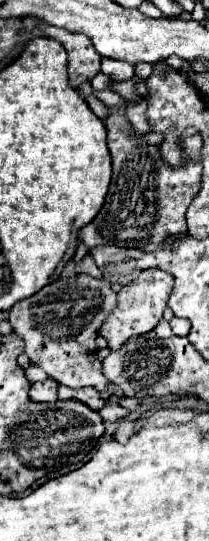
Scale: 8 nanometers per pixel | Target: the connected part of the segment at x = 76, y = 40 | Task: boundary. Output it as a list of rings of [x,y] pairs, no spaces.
[[[41,24],[41,28],[49,38],[53,38],[65,46],[67,56],[69,56],[69,82],[73,88],[79,88],[81,82],[91,80],[99,72],[101,56],[93,48],[93,44],[87,36],[73,34],[69,30],[61,30],[61,28],[55,28],[49,24]]]

